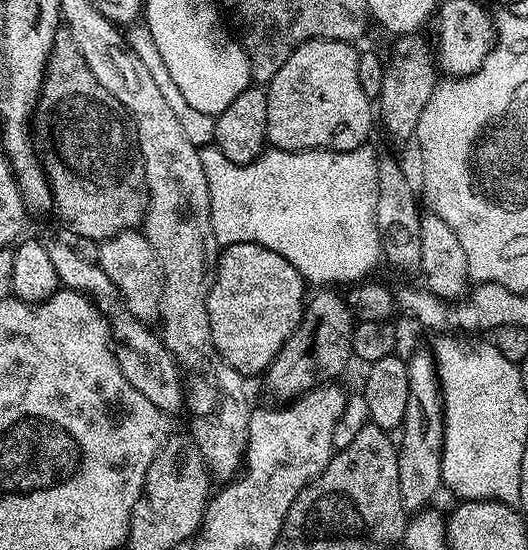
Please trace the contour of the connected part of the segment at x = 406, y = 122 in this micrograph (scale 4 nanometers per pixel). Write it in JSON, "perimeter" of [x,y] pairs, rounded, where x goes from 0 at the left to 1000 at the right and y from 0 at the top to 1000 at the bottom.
{"perimeter":[[[773,62],[754,67],[746,75],[748,89],[741,95],[741,109],[731,118],[725,135],[725,155],[722,156],[722,171],[716,176],[718,189],[718,218],[725,224],[725,240],[748,262],[763,262],[769,255],[784,256],[788,253],[786,238],[790,236],[790,222],[797,215],[797,200],[805,200],[805,185],[813,185],[813,178],[820,171],[828,151],[828,127],[820,111],[820,87],[801,62]]]}

